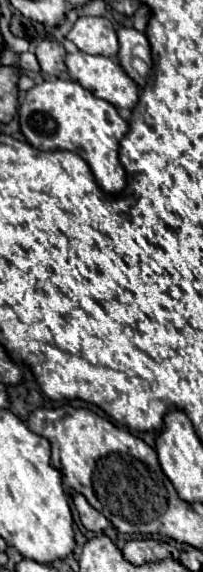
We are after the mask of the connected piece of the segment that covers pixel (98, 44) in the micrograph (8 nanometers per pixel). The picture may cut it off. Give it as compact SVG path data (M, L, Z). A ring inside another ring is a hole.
M79 17L67 33L67 39L89 55L117 57L119 53L115 27L105 17Z

